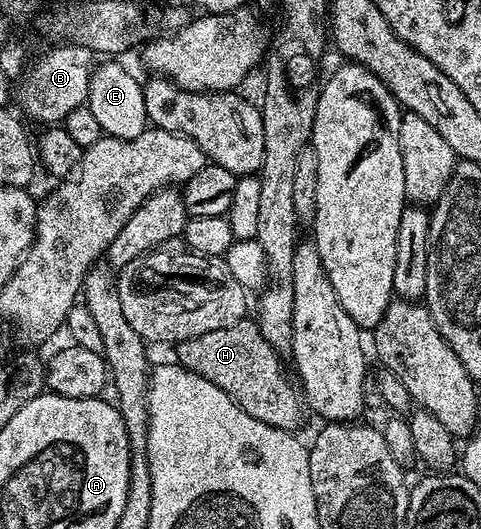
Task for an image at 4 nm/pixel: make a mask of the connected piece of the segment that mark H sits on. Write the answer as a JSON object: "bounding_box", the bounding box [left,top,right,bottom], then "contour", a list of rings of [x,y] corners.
{"bounding_box":[176,318,304,433],"contour":[[[253,318],[241,319],[236,321],[236,325],[228,325],[224,329],[212,329],[212,333],[200,333],[200,337],[192,337],[177,344],[176,351],[179,367],[204,377],[204,381],[212,381],[216,389],[224,389],[224,393],[228,393],[228,397],[232,397],[232,401],[238,403],[244,413],[248,413],[248,417],[256,417],[256,421],[264,421],[264,425],[272,425],[281,431],[294,433],[299,430],[297,427],[302,423],[304,396],[288,367],[286,372],[286,367],[282,364],[283,356],[264,339],[264,333],[260,333]]]}

